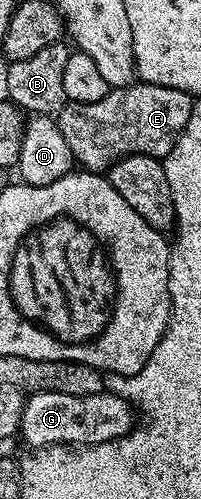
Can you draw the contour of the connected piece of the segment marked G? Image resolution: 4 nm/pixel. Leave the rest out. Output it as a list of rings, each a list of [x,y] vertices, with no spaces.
[[[110,390],[88,396],[56,392],[30,393],[23,406],[19,432],[35,450],[52,444],[100,444],[116,440],[119,436],[126,436],[137,420],[136,413],[134,416],[130,406],[122,400],[124,397],[119,396],[114,396]]]

